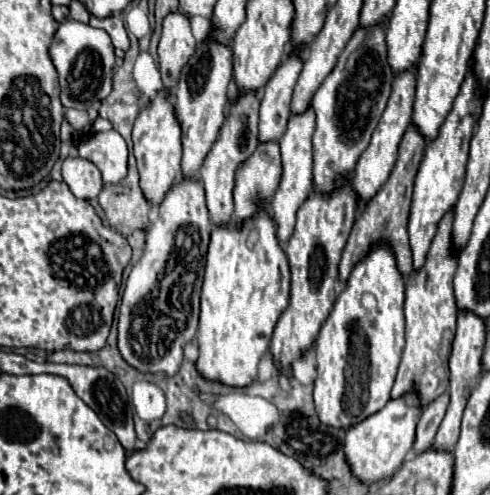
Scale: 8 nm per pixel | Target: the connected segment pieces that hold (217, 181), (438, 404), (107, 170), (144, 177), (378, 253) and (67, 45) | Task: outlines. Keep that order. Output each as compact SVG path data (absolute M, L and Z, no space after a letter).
M246 93L234 105L228 107L226 121L220 129L218 141L214 143L212 151L208 153L204 165L198 171L200 181L204 185L204 193L206 193L206 207L208 207L210 219L216 227L232 223L232 213L234 213L232 189L234 189L236 171L258 147L258 105L260 105L258 93Z
M446 393L438 397L438 401L432 401L420 415L418 427L416 427L416 441L414 441L414 451L424 453L430 449L434 441L434 433L438 431L438 425L442 423L442 417L446 413Z
M114 129L80 139L78 155L92 161L100 169L104 183L118 183L126 177L128 147L122 135Z
M166 89L158 91L158 97L150 101L150 109L146 113L140 113L134 129L132 129L132 145L134 145L134 157L138 163L140 173L140 187L144 193L144 199L150 207L158 205L164 195L172 189L174 181L180 173L180 159L182 159L182 143L180 143L180 125L174 117L174 107L170 103L170 93Z
M386 245L374 247L360 261L340 293L338 301L316 339L318 377L314 383L314 403L320 421L328 427L348 429L366 417L380 411L390 401L390 391L396 381L400 357L404 351L404 281L396 269L394 253Z
M66 19L58 25L52 43L48 47L52 63L60 79L60 101L62 105L74 109L88 109L94 101L102 101L112 91L112 69L116 63L114 45L110 35L102 29L94 29L86 23Z

